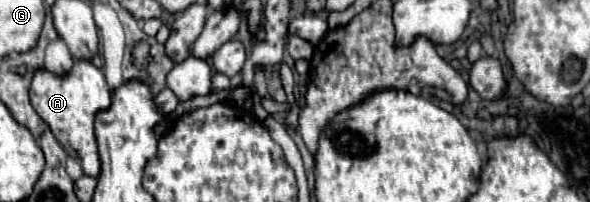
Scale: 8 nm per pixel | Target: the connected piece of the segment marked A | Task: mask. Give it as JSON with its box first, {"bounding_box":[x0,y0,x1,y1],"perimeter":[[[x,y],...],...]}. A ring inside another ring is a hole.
{"bounding_box":[29,59,111,177],"perimeter":[[[73,59],[73,67],[65,75],[55,75],[47,69],[37,69],[31,81],[29,97],[37,115],[51,127],[55,139],[63,145],[63,149],[77,159],[83,173],[97,177],[99,155],[93,135],[93,119],[97,111],[107,109],[111,105],[111,91],[103,71],[85,59]]]}

